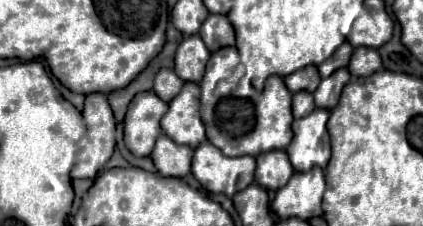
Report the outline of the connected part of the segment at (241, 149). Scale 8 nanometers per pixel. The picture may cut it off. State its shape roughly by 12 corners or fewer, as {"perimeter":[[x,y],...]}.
{"perimeter":[[235,47],[211,55],[201,87],[207,139],[227,157],[291,143],[291,91],[239,81]]}

